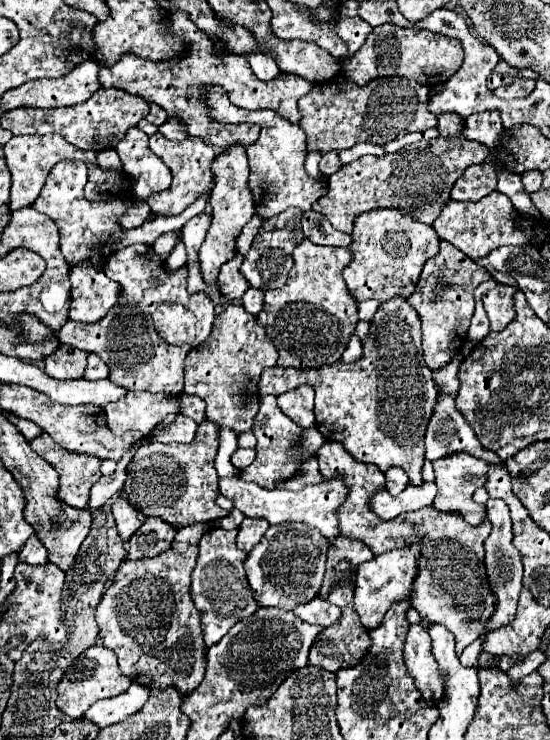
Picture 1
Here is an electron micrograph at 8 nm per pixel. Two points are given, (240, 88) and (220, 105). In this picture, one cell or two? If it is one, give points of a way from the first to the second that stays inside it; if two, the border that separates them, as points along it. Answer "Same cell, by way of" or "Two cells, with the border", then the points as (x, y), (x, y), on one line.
Two cells, with the border (241, 124), (222, 124), (222, 122), (215, 120), (210, 115), (210, 106), (207, 104), (208, 89), (219, 85), (226, 90), (233, 106), (257, 111)

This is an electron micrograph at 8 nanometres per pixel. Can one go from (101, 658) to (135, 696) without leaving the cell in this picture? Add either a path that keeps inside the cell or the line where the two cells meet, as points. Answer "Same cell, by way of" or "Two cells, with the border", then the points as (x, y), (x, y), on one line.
Two cells, with the border (83, 715), (95, 702), (125, 693), (132, 682)

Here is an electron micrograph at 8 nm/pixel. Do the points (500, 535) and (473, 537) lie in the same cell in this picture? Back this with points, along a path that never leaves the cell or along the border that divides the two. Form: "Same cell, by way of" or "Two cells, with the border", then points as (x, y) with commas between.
Two cells, with the border (491, 616), (495, 613), (497, 607), (497, 597), (491, 590), (485, 566), (484, 543), (492, 530), (490, 520), (486, 517)

